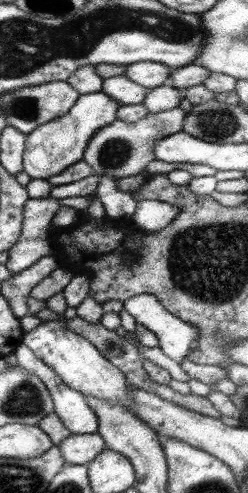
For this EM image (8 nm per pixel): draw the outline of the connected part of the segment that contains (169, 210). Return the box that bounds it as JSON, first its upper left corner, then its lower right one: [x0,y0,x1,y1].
[127,200,179,233]

